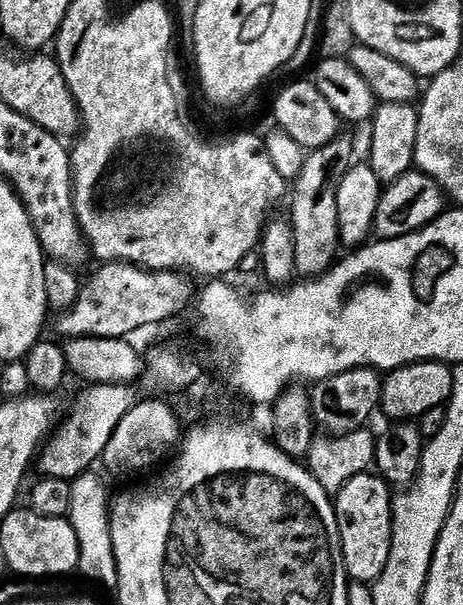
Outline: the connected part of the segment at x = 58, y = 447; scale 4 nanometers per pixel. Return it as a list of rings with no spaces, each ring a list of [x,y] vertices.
[[[93,384],[85,387],[85,392],[81,394],[80,401],[72,408],[72,413],[61,419],[53,427],[50,435],[45,439],[42,447],[38,452],[38,465],[40,464],[41,477],[49,480],[66,480],[73,481],[78,476],[83,476],[85,472],[93,467],[101,459],[106,444],[110,441],[114,430],[117,430],[119,422],[125,418],[127,412],[136,405],[137,397],[133,396],[132,388],[125,384]]]

